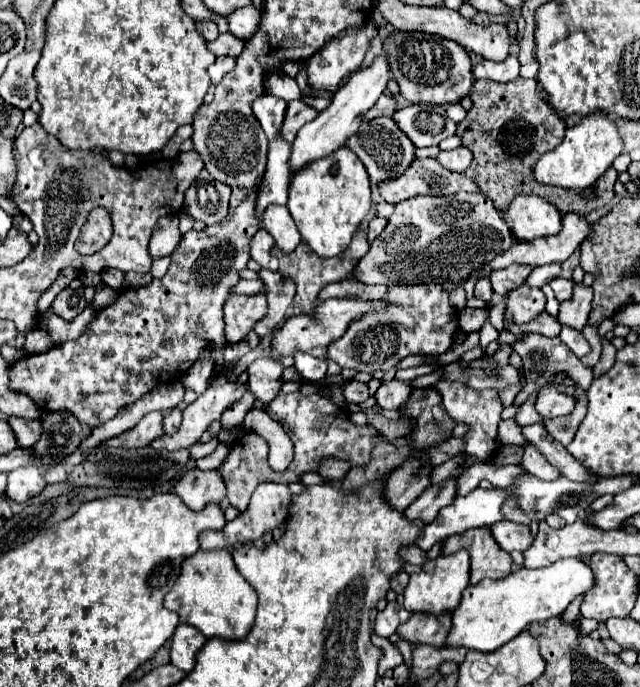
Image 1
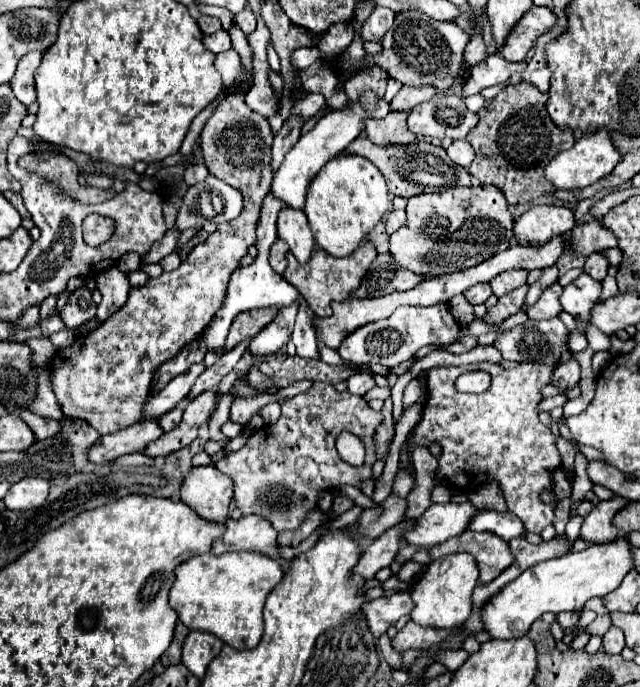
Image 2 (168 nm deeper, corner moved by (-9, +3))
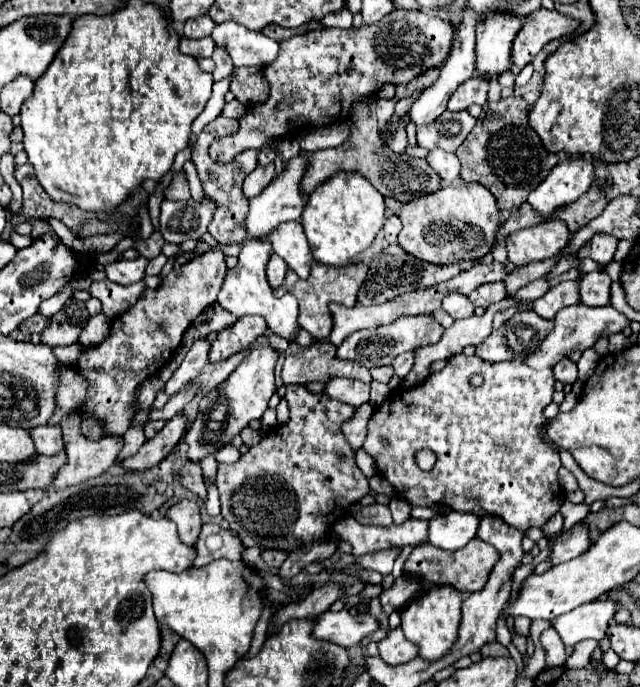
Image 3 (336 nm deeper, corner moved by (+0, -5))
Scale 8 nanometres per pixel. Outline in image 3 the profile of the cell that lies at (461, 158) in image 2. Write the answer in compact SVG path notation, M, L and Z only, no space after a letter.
M432 150L426 160L440 174L444 182L452 182L460 176L460 160L456 154L450 154L444 150Z

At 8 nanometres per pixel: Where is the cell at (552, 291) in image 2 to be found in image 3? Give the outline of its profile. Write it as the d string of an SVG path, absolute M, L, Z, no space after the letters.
M560 282L556 286L550 286L548 292L532 304L534 312L546 320L552 320L556 316L556 312L578 302L576 288L578 288L578 282Z

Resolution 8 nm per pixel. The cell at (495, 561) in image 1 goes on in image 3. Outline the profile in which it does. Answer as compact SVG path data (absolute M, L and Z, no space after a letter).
M474 538L470 544L466 544L460 550L454 550L454 552L440 550L432 544L420 544L420 546L412 548L408 560L404 562L404 572L412 574L412 576L420 576L420 578L434 582L434 584L450 584L456 590L470 594L470 592L478 592L480 588L484 588L498 558L500 558L498 550L492 548L490 544L482 542L480 538Z

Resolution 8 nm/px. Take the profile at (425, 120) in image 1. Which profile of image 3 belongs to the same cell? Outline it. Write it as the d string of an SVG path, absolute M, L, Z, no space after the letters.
M446 110L432 124L426 124L424 128L416 126L418 144L428 150L442 148L446 152L456 152L456 148L466 140L466 136L474 128L474 124L476 124L476 120L466 110L462 110L462 112Z

